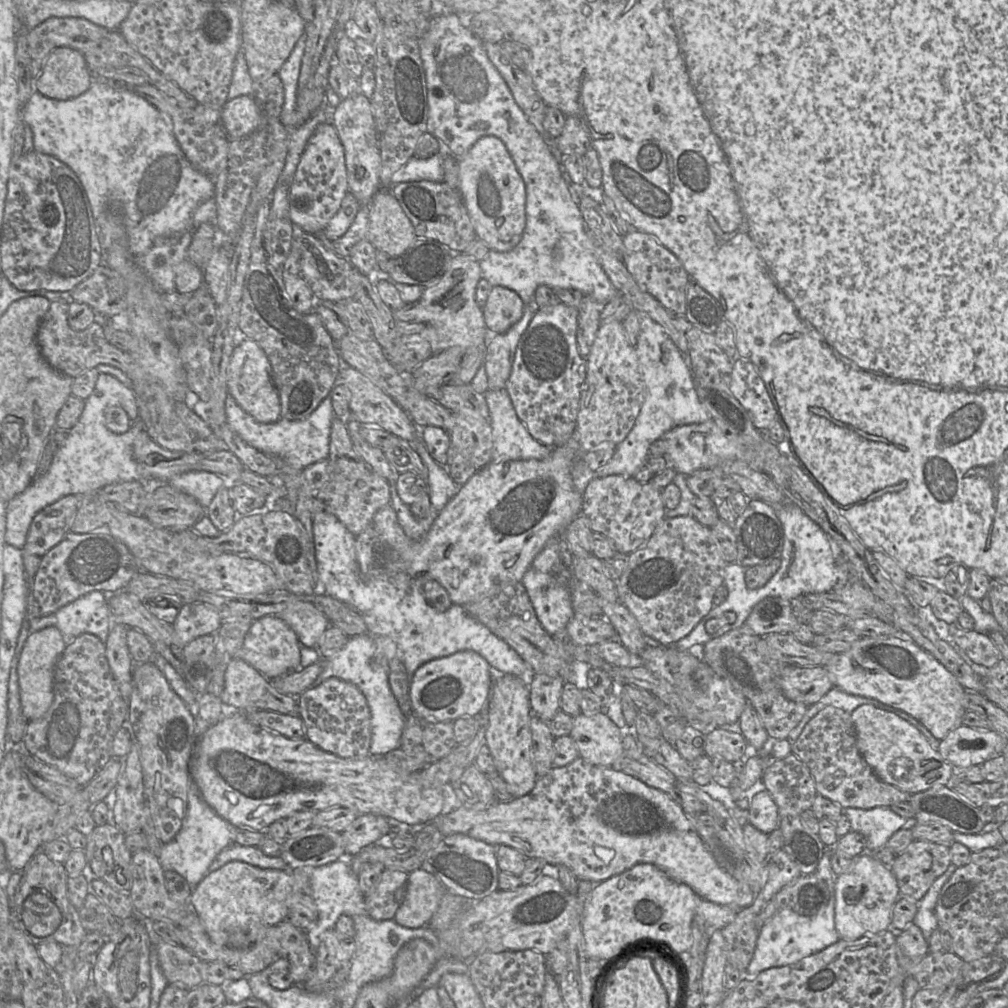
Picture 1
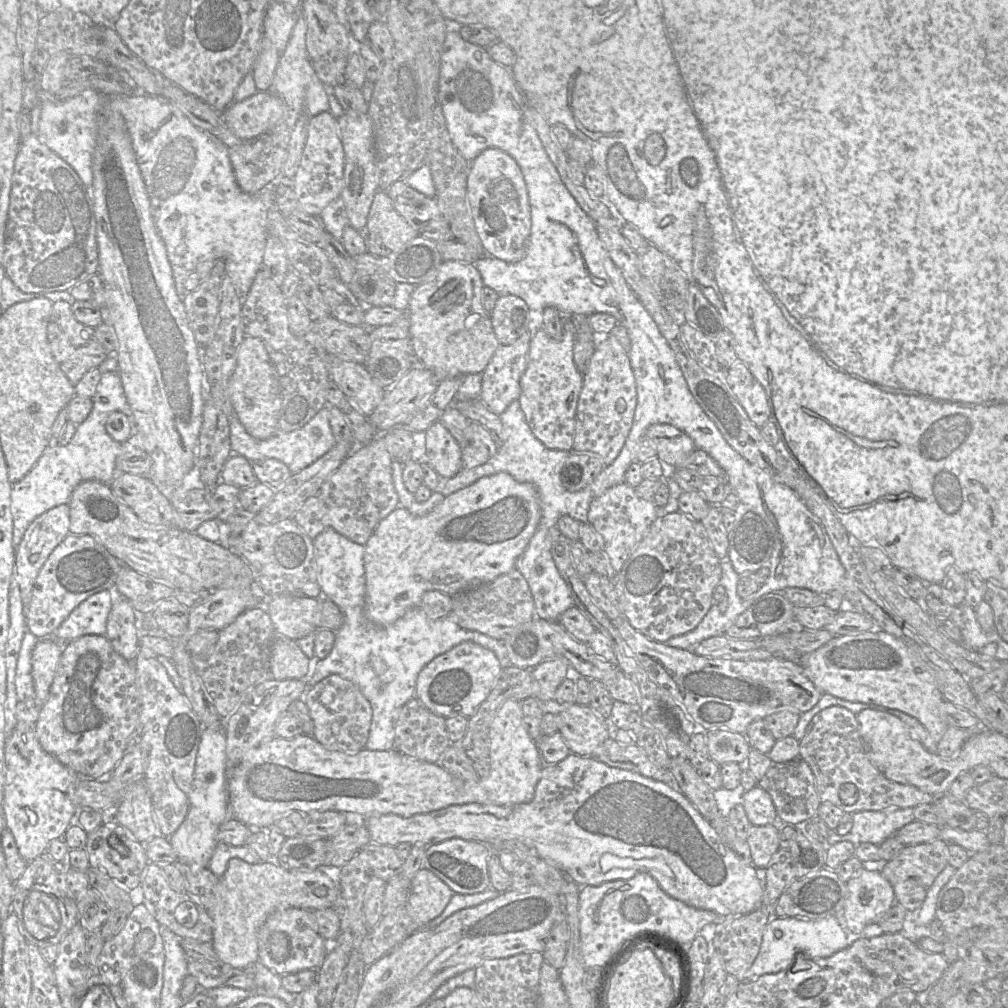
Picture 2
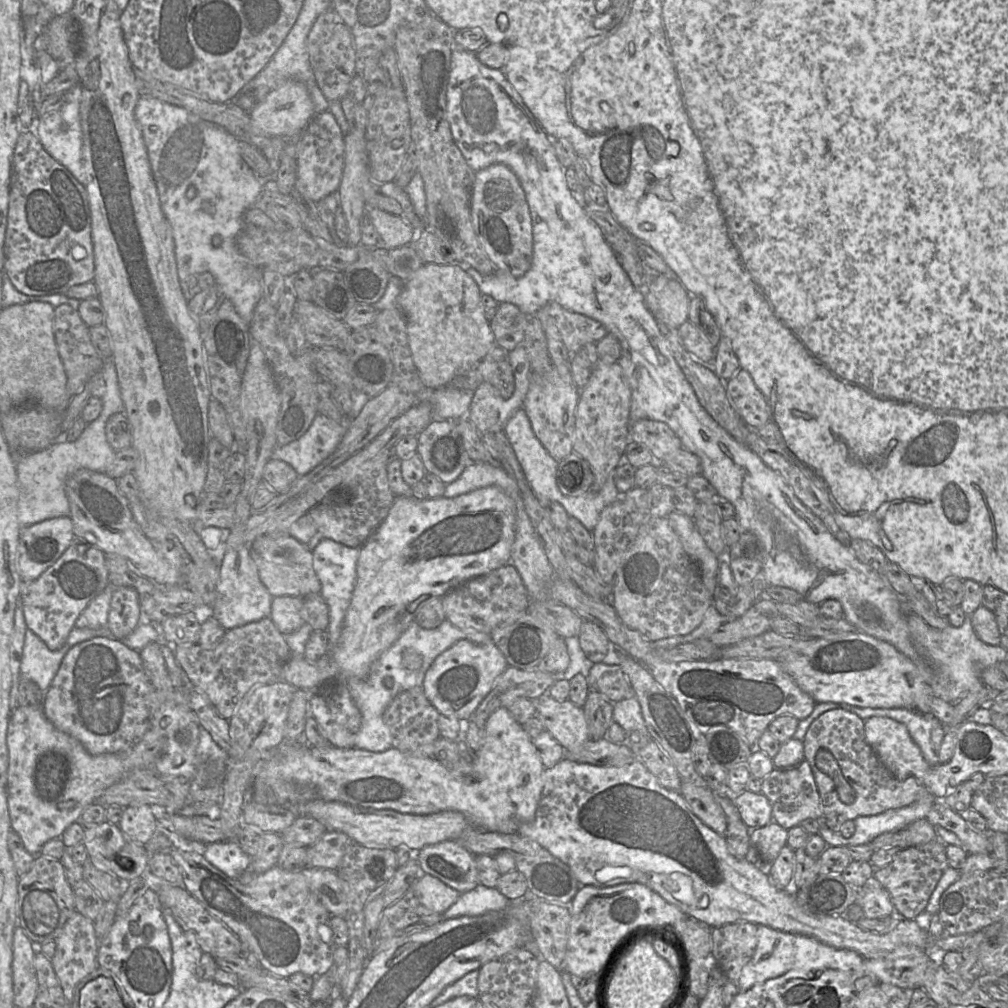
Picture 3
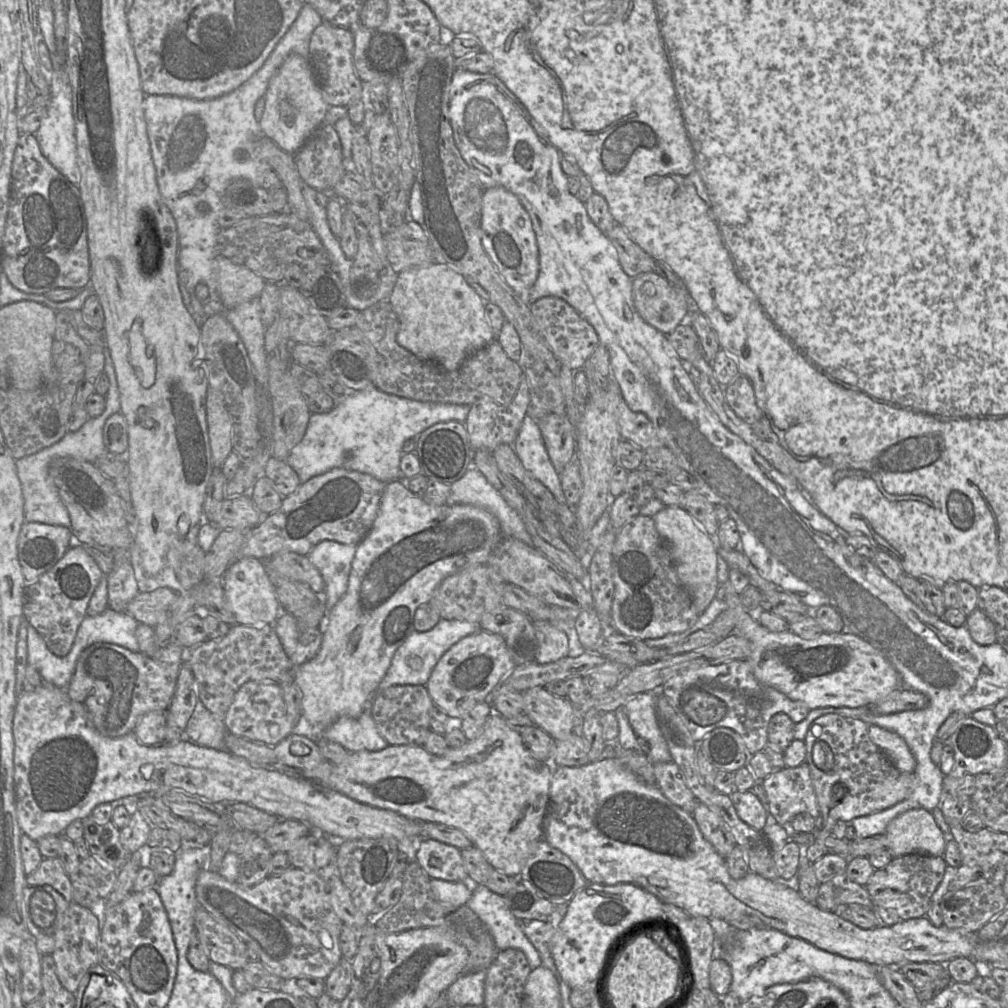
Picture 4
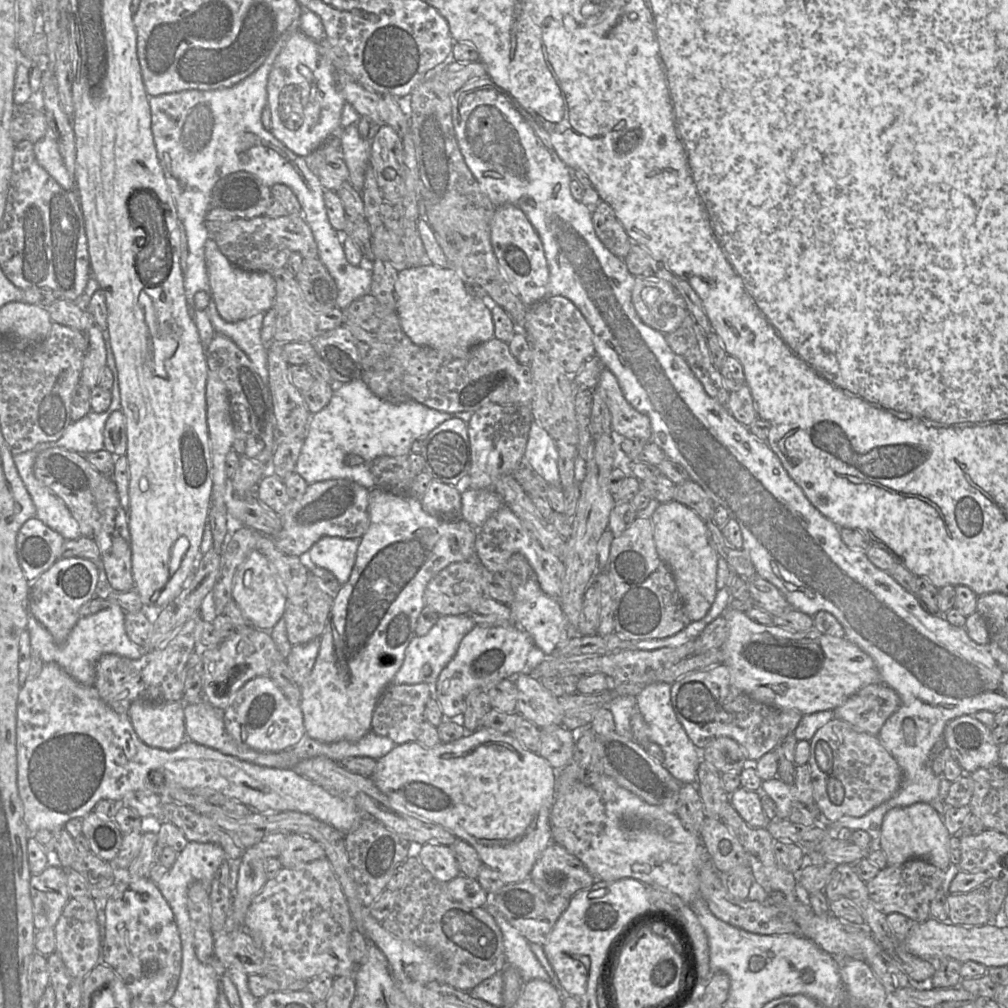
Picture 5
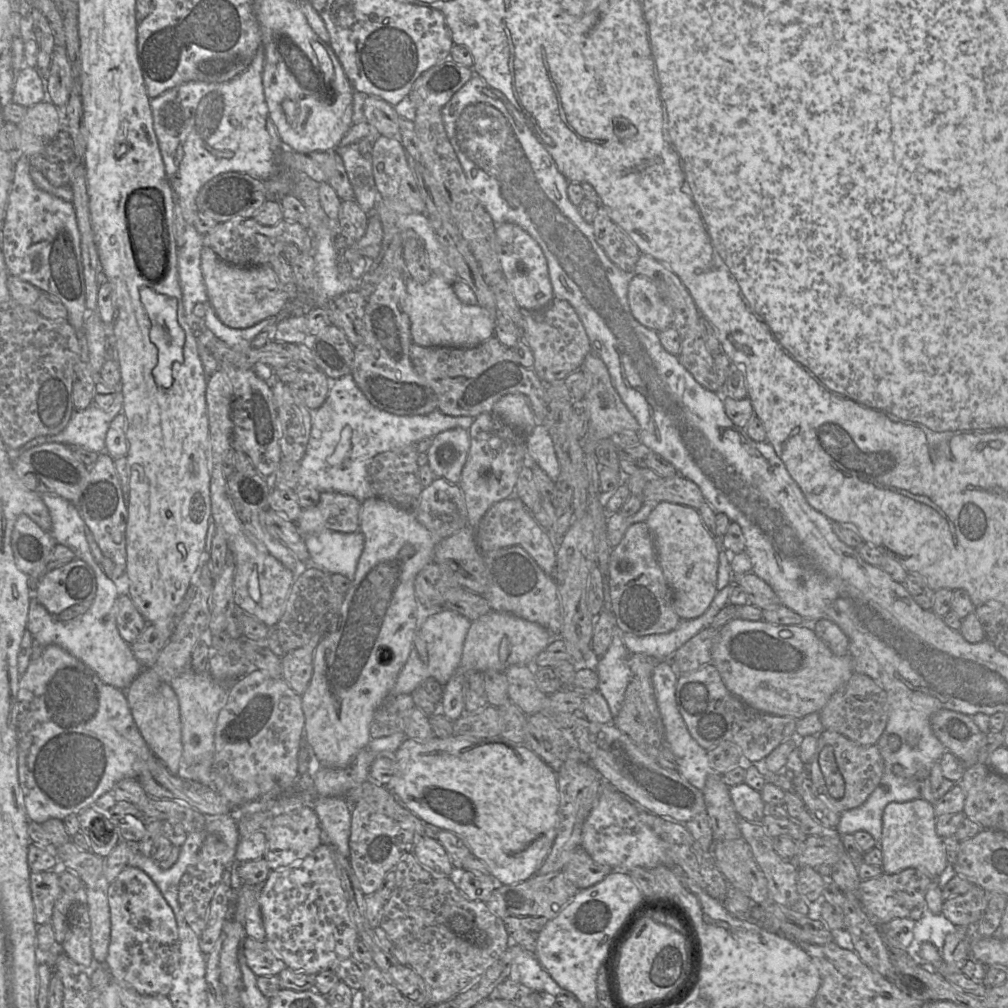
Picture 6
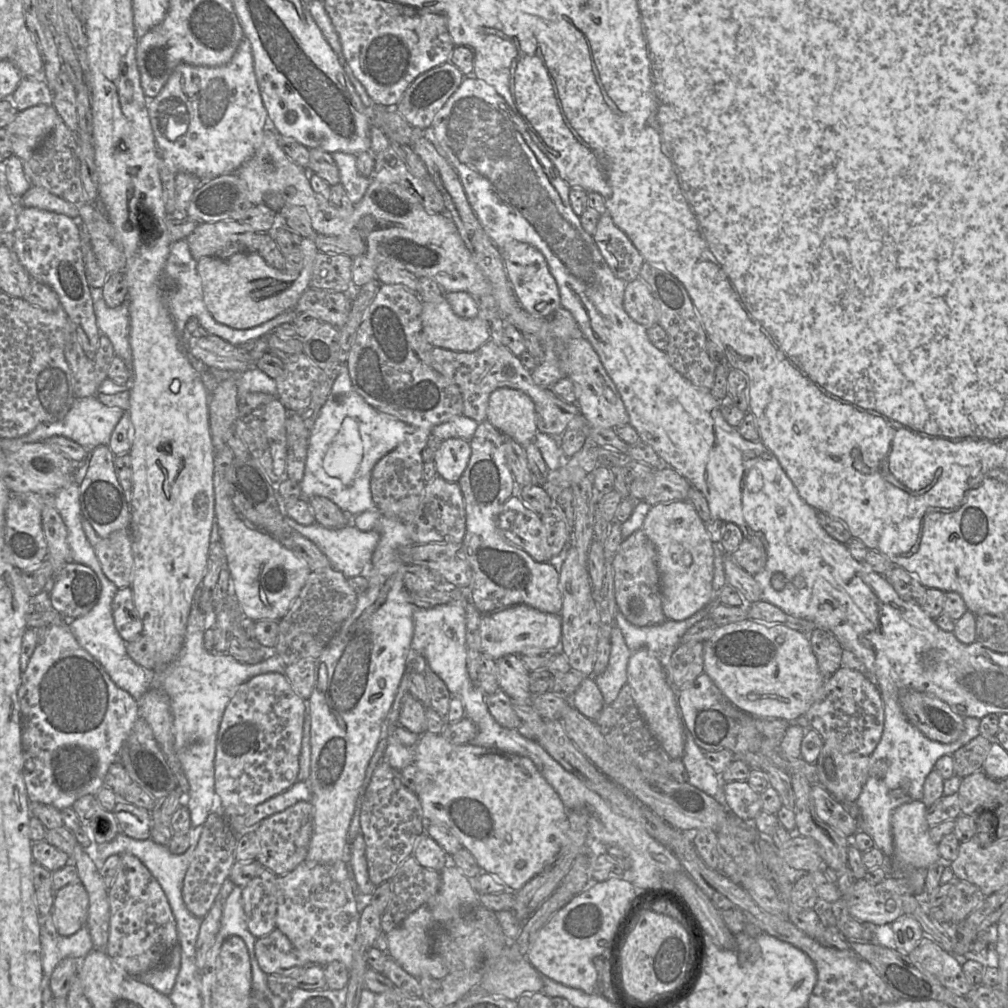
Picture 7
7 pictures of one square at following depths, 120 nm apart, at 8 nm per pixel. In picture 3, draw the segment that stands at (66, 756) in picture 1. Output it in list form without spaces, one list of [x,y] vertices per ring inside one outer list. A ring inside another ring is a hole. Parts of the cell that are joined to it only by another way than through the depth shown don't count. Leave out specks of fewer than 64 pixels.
[[[100,636],[78,643],[67,651],[49,689],[45,691],[42,709],[47,719],[57,729],[79,740],[90,754],[99,755],[104,753],[119,753],[129,750],[135,742],[136,727],[142,722],[149,720],[155,707],[156,692],[143,667],[139,651],[127,647],[122,641],[113,637]]]

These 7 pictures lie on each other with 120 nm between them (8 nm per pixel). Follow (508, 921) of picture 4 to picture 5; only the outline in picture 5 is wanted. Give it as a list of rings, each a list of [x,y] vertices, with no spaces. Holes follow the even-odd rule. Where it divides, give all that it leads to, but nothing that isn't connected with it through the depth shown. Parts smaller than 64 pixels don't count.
[[[490,900],[484,908],[494,918],[502,932],[507,964],[519,971],[524,982],[532,979],[550,981],[526,938],[508,922]]]

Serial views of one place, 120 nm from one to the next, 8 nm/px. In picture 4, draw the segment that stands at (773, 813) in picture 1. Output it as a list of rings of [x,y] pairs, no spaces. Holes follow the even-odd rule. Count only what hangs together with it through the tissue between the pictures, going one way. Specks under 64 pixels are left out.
[[[735,790],[730,797],[739,818],[750,827],[763,831],[765,826],[770,823],[770,814],[751,790]]]

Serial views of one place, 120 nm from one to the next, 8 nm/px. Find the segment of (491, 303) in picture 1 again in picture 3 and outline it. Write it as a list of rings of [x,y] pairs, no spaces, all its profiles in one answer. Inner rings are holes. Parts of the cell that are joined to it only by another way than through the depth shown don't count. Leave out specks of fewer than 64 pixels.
[[[499,303],[490,326],[496,345],[510,352],[522,345],[525,335],[525,315],[512,303]]]

